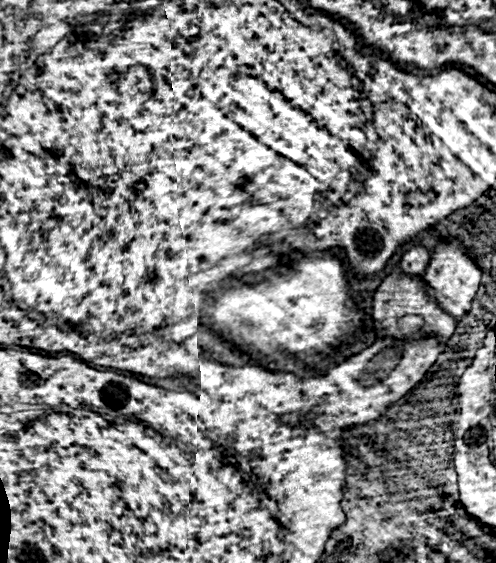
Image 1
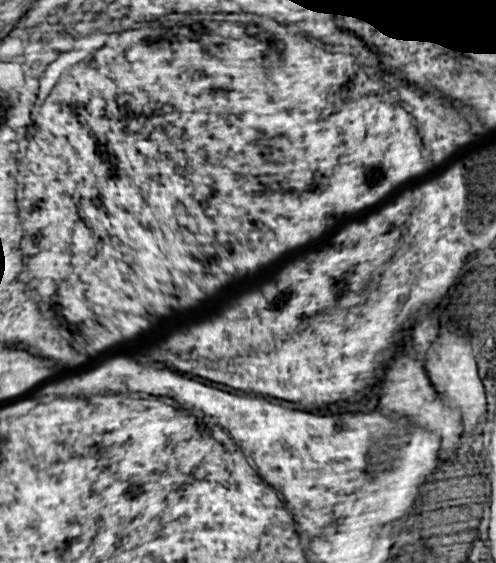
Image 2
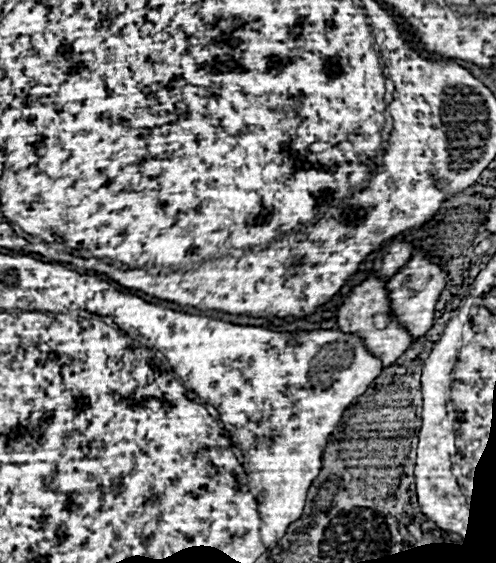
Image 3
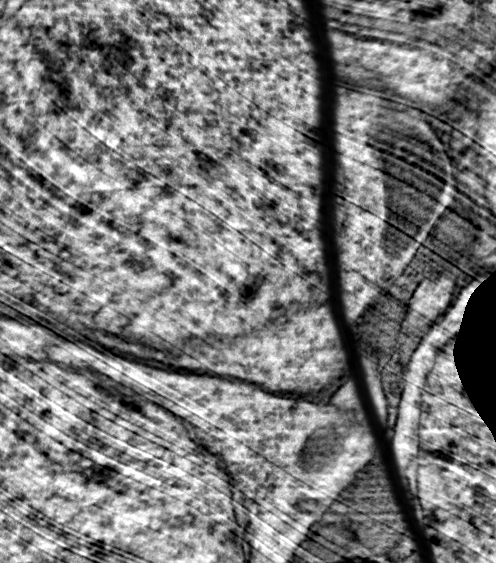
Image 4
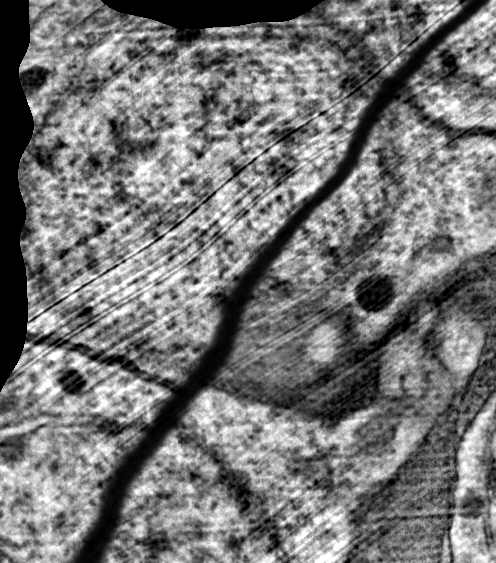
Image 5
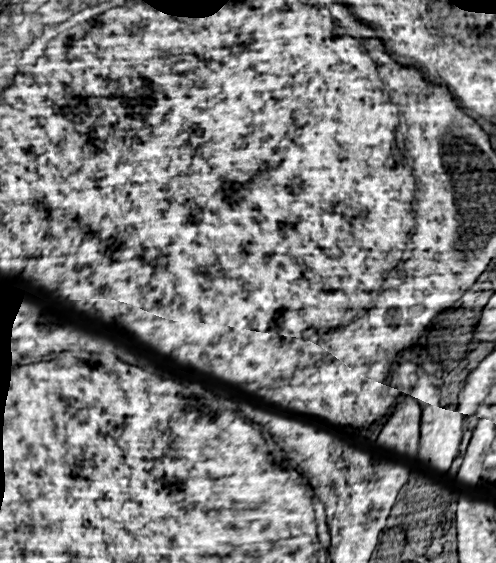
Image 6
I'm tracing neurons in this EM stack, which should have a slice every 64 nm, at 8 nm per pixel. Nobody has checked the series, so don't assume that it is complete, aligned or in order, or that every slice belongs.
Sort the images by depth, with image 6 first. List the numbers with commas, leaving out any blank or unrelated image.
6, 4, 2, 3, 5, 1

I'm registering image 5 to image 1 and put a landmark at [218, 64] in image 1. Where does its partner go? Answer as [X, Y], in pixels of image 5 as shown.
[269, 129]

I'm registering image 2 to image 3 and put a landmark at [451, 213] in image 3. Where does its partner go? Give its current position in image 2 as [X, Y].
[473, 271]

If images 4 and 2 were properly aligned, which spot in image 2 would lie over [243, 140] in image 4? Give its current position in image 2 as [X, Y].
[306, 197]

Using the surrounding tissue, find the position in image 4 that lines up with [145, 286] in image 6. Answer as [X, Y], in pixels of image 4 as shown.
[113, 248]

